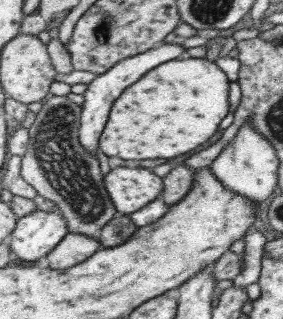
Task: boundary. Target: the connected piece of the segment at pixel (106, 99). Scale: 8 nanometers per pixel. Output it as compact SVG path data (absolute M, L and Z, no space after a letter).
M160 42L154 48L148 51L140 52L138 55L128 56L121 59L116 65L109 67L104 73L97 74L97 76L87 83L87 88L82 94L84 101L82 103L80 113L80 127L78 129L78 144L82 146L88 153L96 153L98 149L98 139L100 139L100 131L106 124L106 117L110 111L112 101L122 93L122 89L126 89L128 85L132 85L134 81L138 81L146 71L154 69L156 65L170 61L171 59L183 58L186 56L186 49L181 48L178 43L163 43Z

